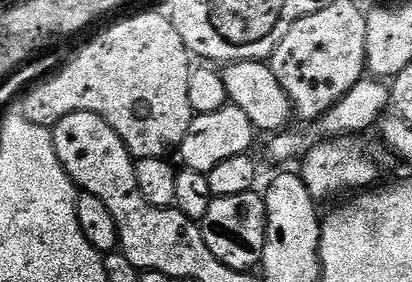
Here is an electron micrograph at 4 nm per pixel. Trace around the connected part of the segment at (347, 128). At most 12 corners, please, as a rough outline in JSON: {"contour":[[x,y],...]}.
{"contour":[[362,77],[319,119],[274,133],[275,164],[325,140],[367,132],[390,107],[384,81]]}

